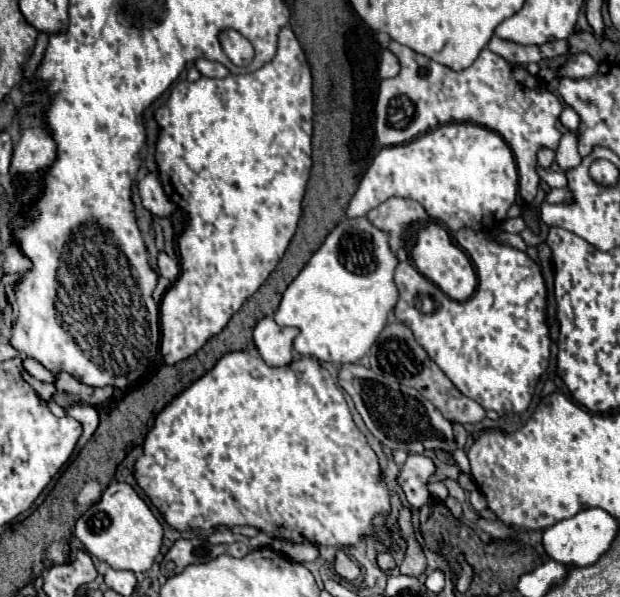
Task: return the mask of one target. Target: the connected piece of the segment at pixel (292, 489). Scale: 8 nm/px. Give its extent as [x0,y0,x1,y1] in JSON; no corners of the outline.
[135,351,391,545]

